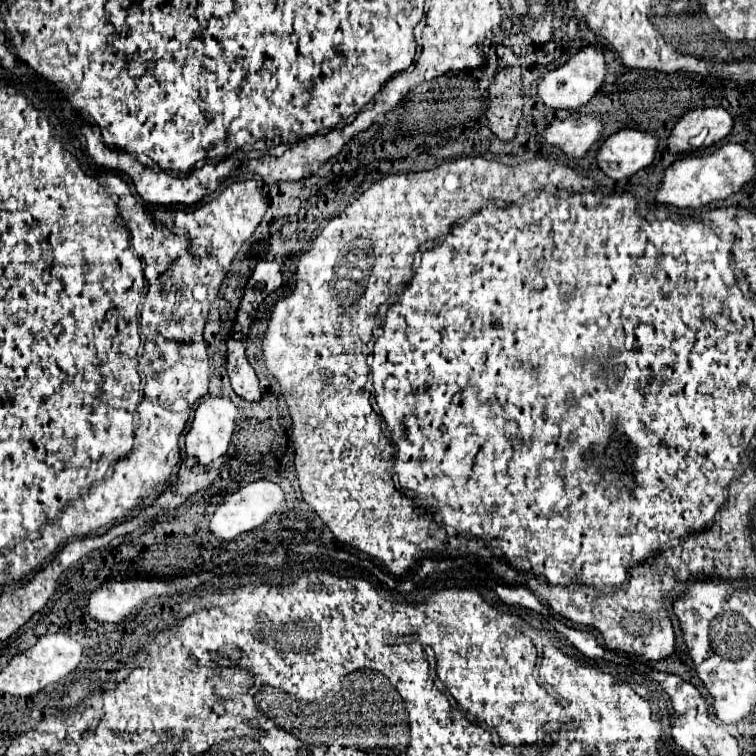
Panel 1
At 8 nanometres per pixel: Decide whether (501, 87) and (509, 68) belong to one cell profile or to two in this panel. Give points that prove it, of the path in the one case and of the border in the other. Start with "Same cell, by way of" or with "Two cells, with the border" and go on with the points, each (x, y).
Same cell, by way of (507, 79)

